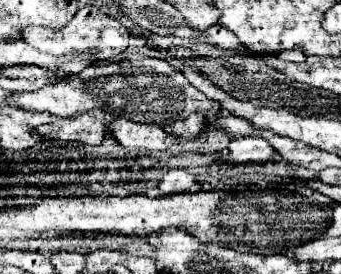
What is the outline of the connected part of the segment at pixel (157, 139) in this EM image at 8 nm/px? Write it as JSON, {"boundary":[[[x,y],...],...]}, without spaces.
{"boundary":[[[125,118],[115,120],[109,126],[113,138],[127,148],[145,148],[145,150],[169,150],[175,144],[175,136],[167,134],[157,124],[137,124]]]}

